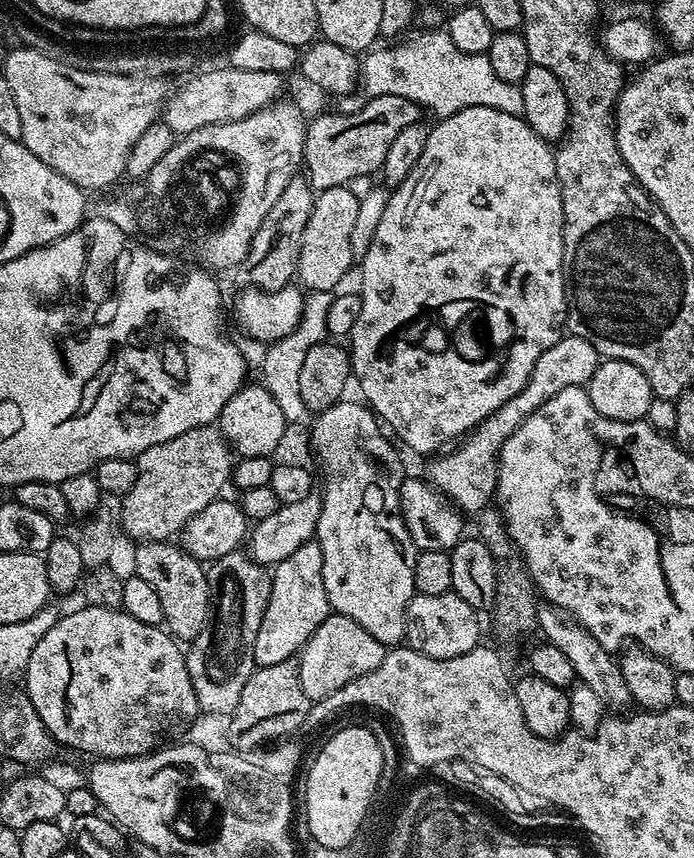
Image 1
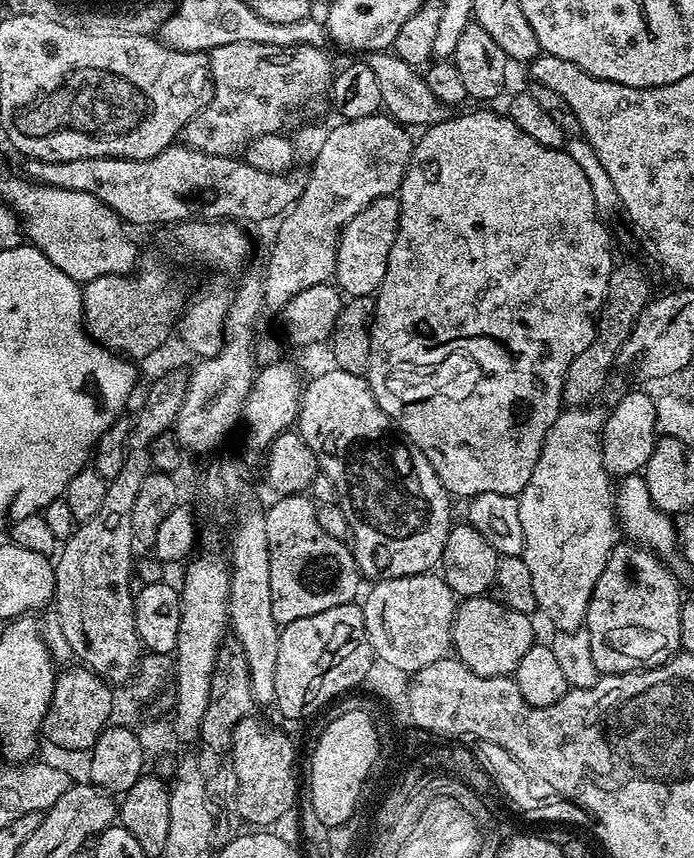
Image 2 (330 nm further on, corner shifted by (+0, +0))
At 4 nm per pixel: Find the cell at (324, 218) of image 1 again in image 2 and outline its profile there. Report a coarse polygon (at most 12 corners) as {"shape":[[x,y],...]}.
{"shape":[[379,196],[343,224],[334,283],[345,297],[372,296],[400,217]]}

